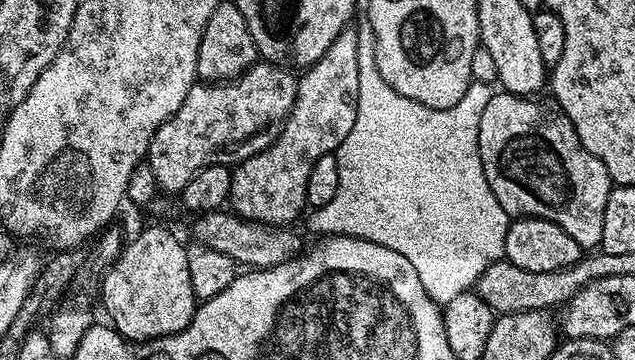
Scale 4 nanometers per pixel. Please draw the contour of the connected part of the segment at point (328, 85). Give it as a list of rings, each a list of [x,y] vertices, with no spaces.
[[[346,28],[340,33],[334,40],[334,44],[330,44],[330,48],[326,48],[324,55],[318,59],[314,65],[307,67],[299,75],[297,81],[297,94],[296,99],[293,101],[293,106],[286,118],[284,118],[282,125],[278,133],[273,137],[272,143],[265,148],[262,152],[258,152],[254,156],[247,158],[245,162],[236,162],[234,169],[232,170],[232,198],[236,207],[234,207],[235,213],[241,218],[249,218],[251,222],[265,222],[267,226],[286,226],[295,223],[295,218],[300,213],[303,215],[306,210],[306,180],[310,177],[310,168],[314,168],[315,162],[318,161],[318,156],[323,154],[331,154],[342,144],[342,140],[346,140],[346,136],[350,136],[350,128],[354,128],[354,120],[358,116],[358,36],[355,29]]]

